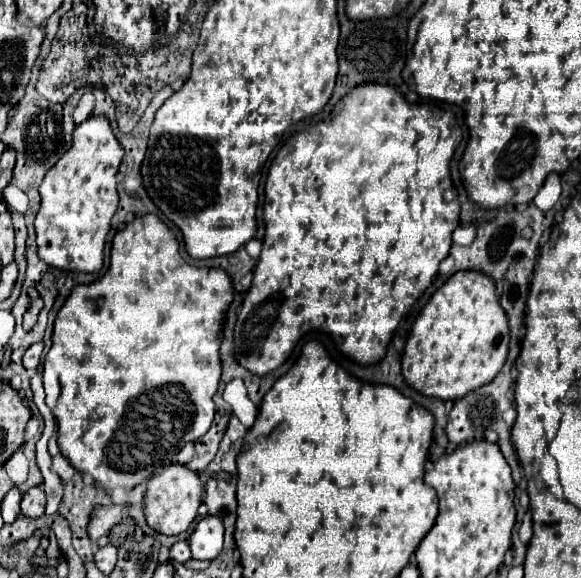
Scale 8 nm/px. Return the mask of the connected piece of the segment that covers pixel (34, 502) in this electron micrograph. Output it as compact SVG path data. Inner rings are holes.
M32 487L30 491L24 493L22 503L20 503L20 509L22 509L22 515L24 517L36 519L36 517L44 515L44 505L46 505L46 497L44 497L42 487Z

